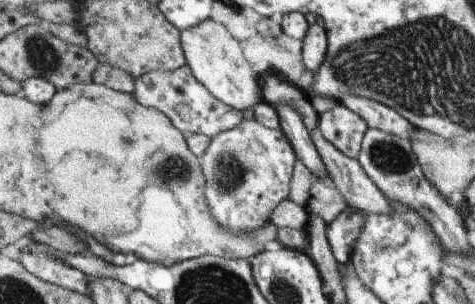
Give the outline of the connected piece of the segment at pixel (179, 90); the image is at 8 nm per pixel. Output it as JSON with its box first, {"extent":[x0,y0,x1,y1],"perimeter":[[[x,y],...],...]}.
{"extent":[132,64,243,139],"perimeter":[[[185,64],[170,72],[152,70],[144,76],[136,77],[132,96],[142,106],[155,108],[162,112],[167,120],[174,125],[174,128],[177,128],[178,132],[183,135],[199,134],[211,139],[221,132],[234,128],[243,119],[239,110],[234,110],[234,108],[222,104],[220,100],[216,100],[192,76],[190,69]]]}

